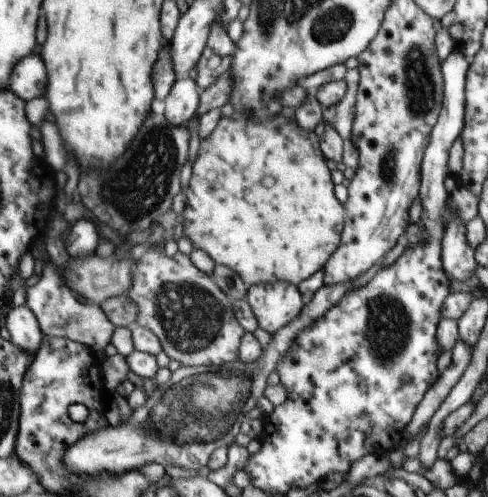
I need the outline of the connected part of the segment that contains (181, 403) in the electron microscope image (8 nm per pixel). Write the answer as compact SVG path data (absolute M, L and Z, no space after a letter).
M353 280L337 285L321 285L311 297L299 318L276 330L257 360L242 363L237 360L221 366L180 366L170 373L169 381L157 387L150 397L132 410L127 423L117 427L102 427L99 432L85 436L69 445L65 466L73 474L107 473L119 476L135 471L145 463L177 466L199 470L207 464L209 455L218 447L227 448L237 435L243 415L255 407L257 398L266 387L266 378L274 370L280 356L289 348L297 333L320 317L351 289Z

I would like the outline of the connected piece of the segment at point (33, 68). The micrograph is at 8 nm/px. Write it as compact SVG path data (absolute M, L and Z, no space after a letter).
M31 54L29 58L22 58L21 62L16 62L8 80L7 90L27 101L43 96L45 84L47 84L45 66L37 54Z

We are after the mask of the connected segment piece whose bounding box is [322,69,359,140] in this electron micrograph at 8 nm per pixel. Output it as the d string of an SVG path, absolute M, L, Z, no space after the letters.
M347 69L343 80L346 84L344 97L337 104L322 109L322 120L345 140L350 138L350 128L355 114L356 90L359 75L357 69Z

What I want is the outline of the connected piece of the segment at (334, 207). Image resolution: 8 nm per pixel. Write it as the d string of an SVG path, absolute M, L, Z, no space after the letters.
M277 114L264 123L257 123L241 115L239 118L220 118L211 134L200 140L197 159L188 168L185 180L186 186L183 193L186 195L186 199L184 209L179 216L182 233L189 237L194 248L205 251L215 264L233 269L247 288L251 285L275 281L285 281L297 286L301 280L305 280L311 274L315 274L317 270L323 269L328 258L336 252L336 248L340 244L340 234L343 232L347 211L343 210L344 206L341 206L333 196L333 184L329 178L329 170L323 162L320 148L317 148L317 138L314 133L303 130L294 120L284 117L282 114Z

